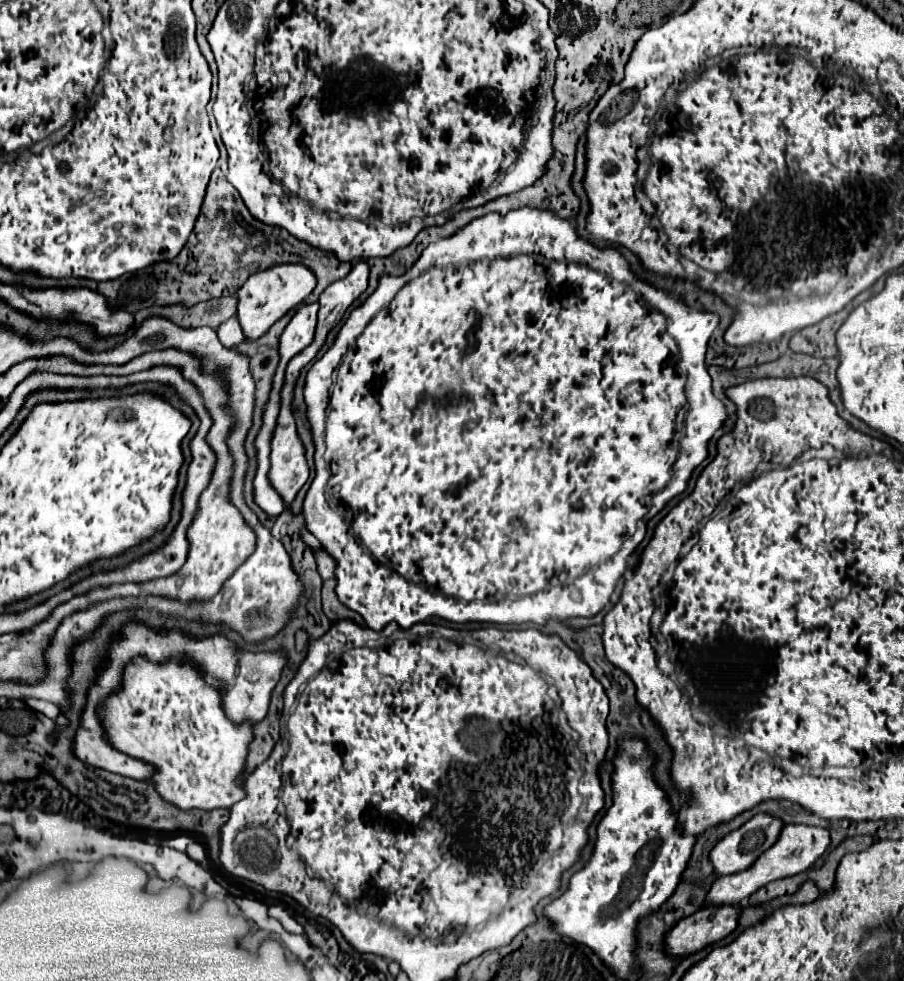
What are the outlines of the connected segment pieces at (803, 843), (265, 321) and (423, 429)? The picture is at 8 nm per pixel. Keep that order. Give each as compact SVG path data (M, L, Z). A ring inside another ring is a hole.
M787 824L779 836L779 840L767 850L763 852L753 864L751 868L737 872L737 874L729 874L729 876L719 876L719 880L715 880L715 884L709 890L707 896L707 904L739 904L741 900L749 898L753 892L757 892L759 888L763 888L769 882L781 880L781 878L789 878L795 874L801 874L805 870L809 870L817 858L823 856L823 852L829 848L831 844L831 836L827 828L817 828L817 826L807 826L807 824Z
M301 264L273 266L265 272L253 274L245 286L237 292L237 320L241 324L245 340L257 340L291 308L299 306L315 288L315 276Z
M525 206L519 210L511 210L505 216L491 212L481 218L475 218L471 224L461 228L457 234L429 244L423 250L419 262L415 262L415 266L407 274L381 276L377 290L361 306L357 306L351 312L347 322L341 326L333 346L323 354L323 358L319 358L309 368L307 382L305 382L307 420L311 424L311 436L315 444L315 478L303 502L303 516L305 516L305 528L323 544L327 554L337 562L335 580L337 580L339 600L347 608L361 614L365 624L375 632L383 630L389 622L397 622L401 628L411 628L413 624L427 622L433 616L443 618L447 622L457 622L457 624L533 622L537 626L545 626L549 620L565 622L571 618L593 618L595 614L599 614L605 608L605 604L609 604L611 594L617 586L617 580L625 574L629 556L643 542L647 520L657 516L669 500L685 492L693 470L709 454L709 440L713 438L717 430L723 428L727 420L727 408L713 394L711 376L705 366L707 342L717 326L719 326L717 314L707 312L699 306L697 308L687 306L685 302L671 296L669 292L657 290L651 284L637 280L627 260L615 248L603 250L603 248L593 246L585 238L577 236L577 226L571 220L557 216L549 208L541 210L541 208Z

